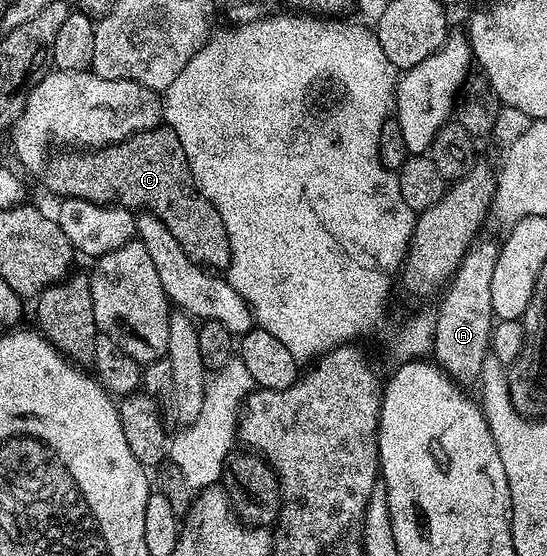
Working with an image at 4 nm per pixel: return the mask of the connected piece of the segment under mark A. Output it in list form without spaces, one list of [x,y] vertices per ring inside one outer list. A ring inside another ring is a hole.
[[[474,242],[461,259],[457,272],[440,296],[441,304],[433,319],[432,358],[446,375],[462,384],[476,384],[480,380],[481,369],[490,354],[495,324],[495,276],[499,271],[499,247],[496,242],[481,242]]]

